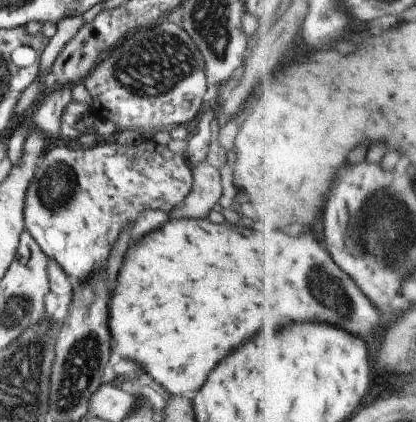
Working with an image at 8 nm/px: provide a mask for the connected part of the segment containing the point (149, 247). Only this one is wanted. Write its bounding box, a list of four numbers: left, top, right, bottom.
[106,216,382,396]

